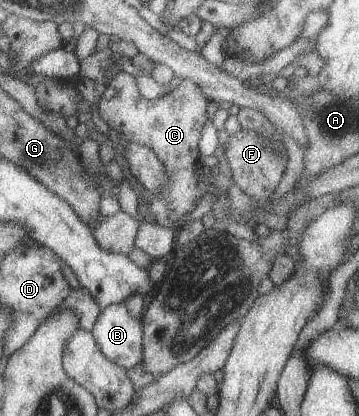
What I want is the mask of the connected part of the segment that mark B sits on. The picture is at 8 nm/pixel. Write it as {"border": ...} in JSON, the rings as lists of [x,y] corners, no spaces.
{"border":[[[123,303],[101,309],[90,332],[101,353],[120,368],[129,371],[142,362],[142,322],[130,316]]]}

